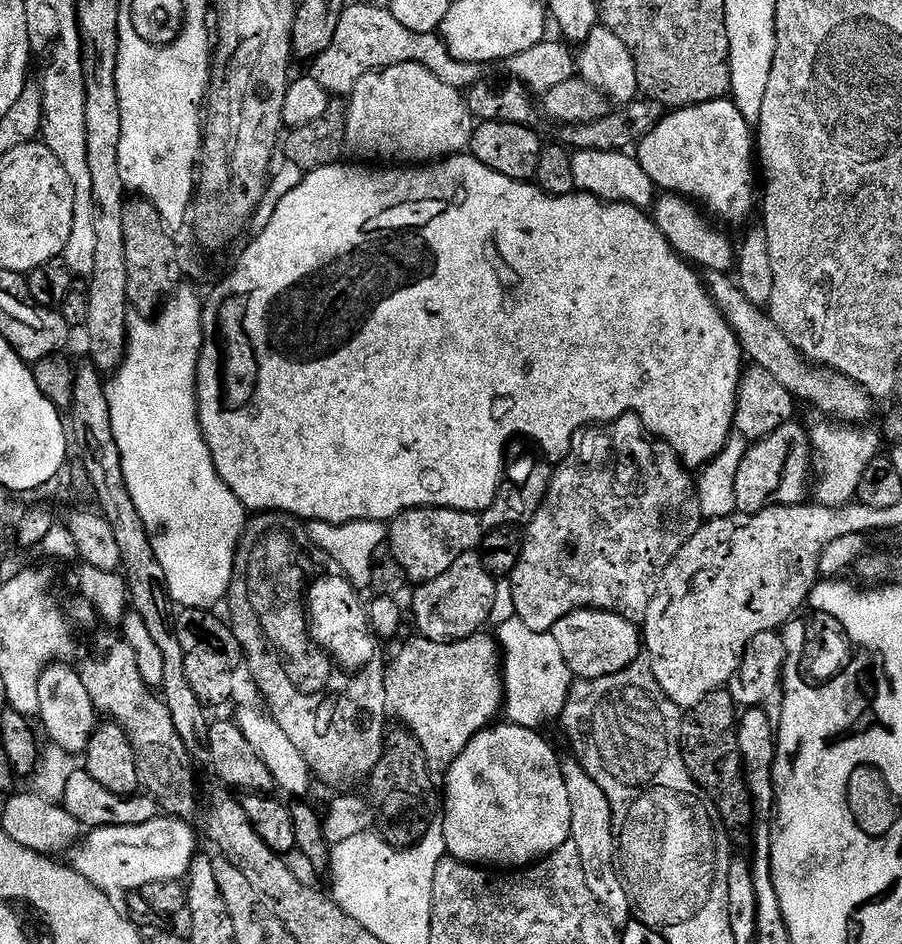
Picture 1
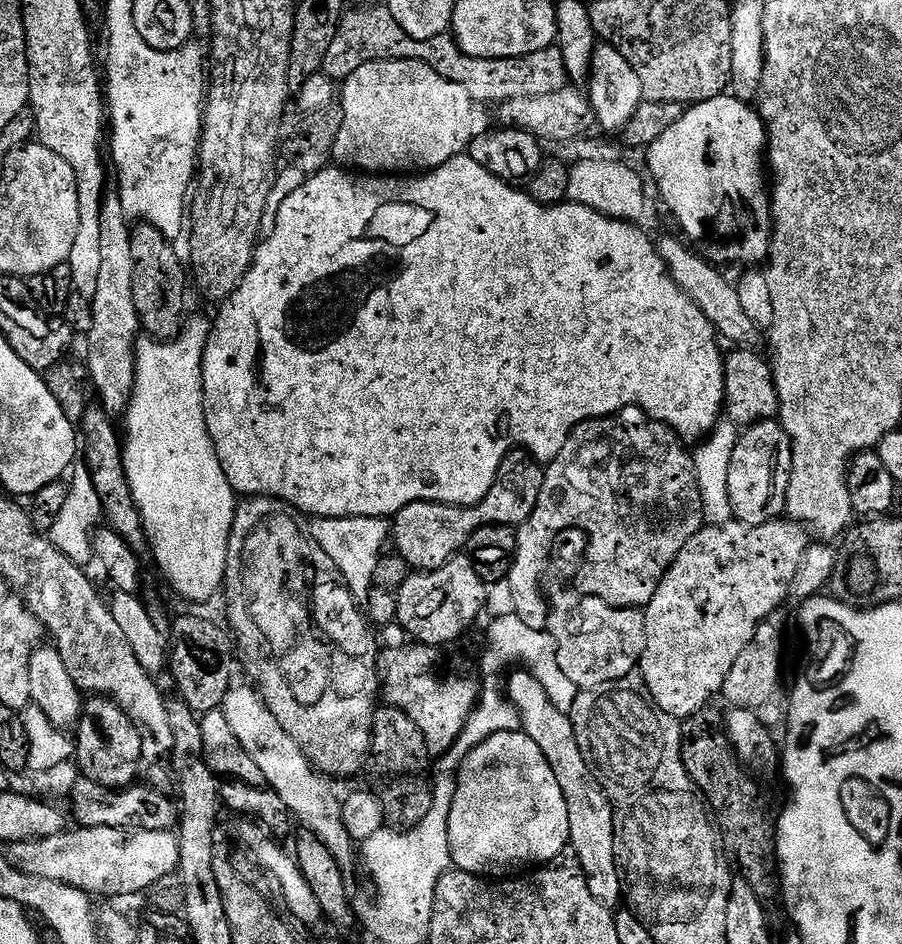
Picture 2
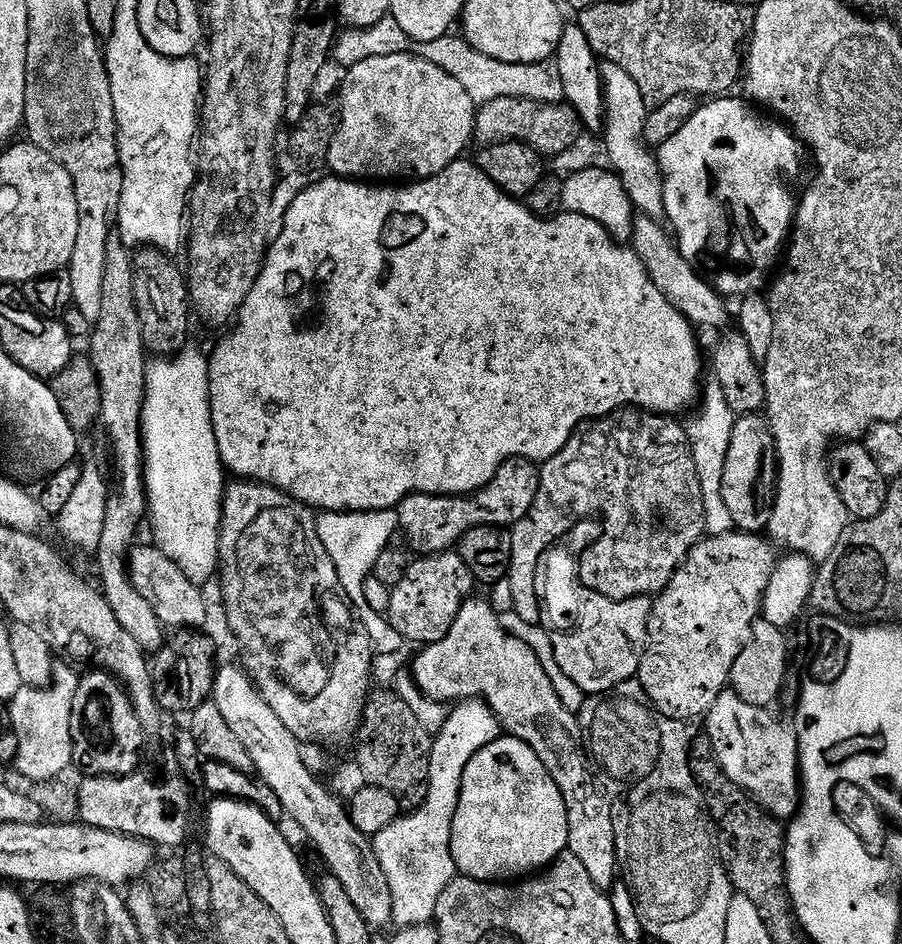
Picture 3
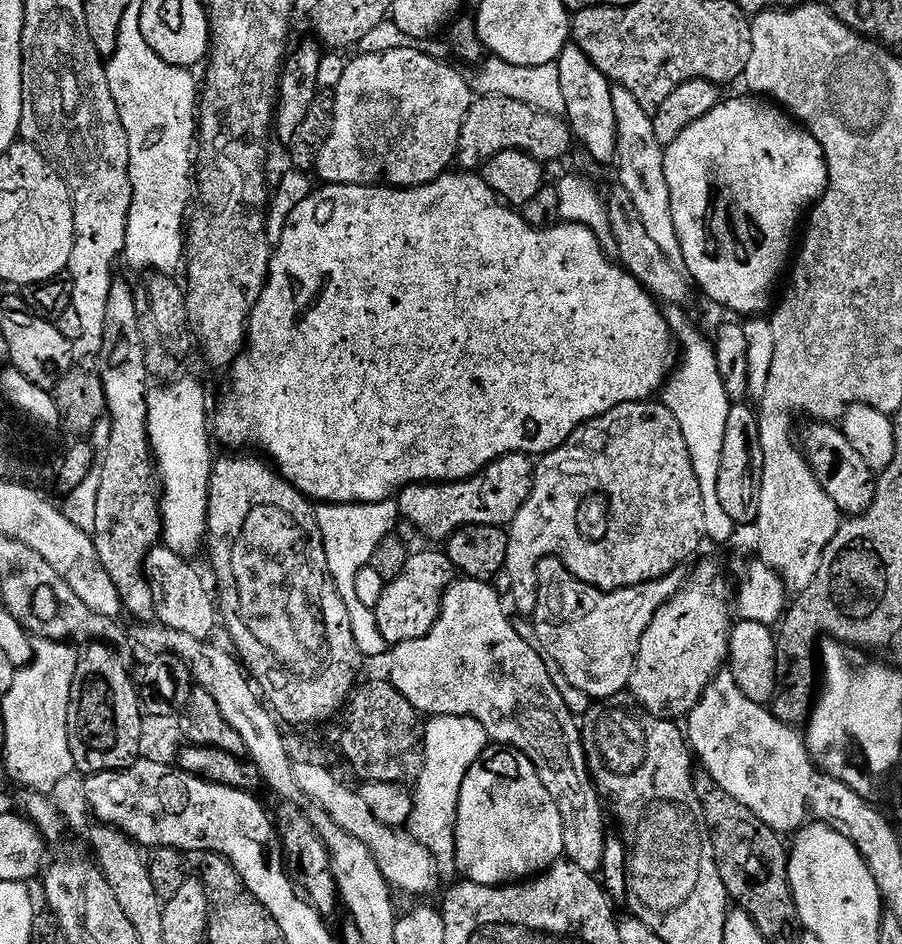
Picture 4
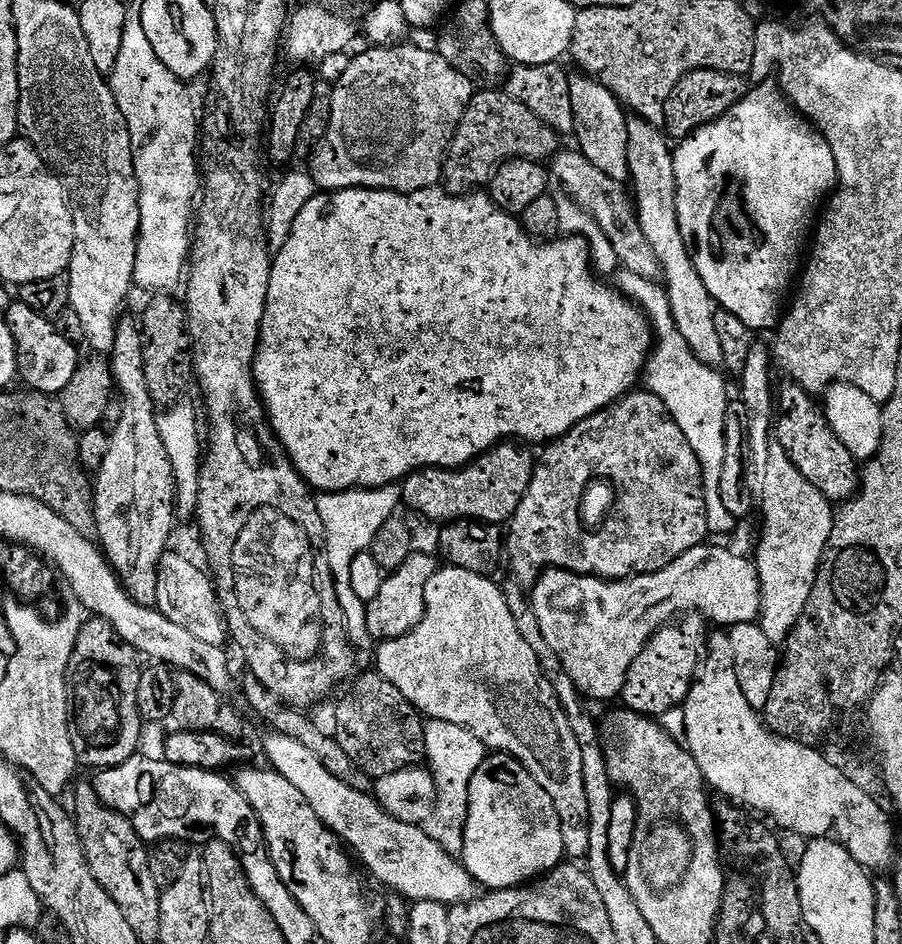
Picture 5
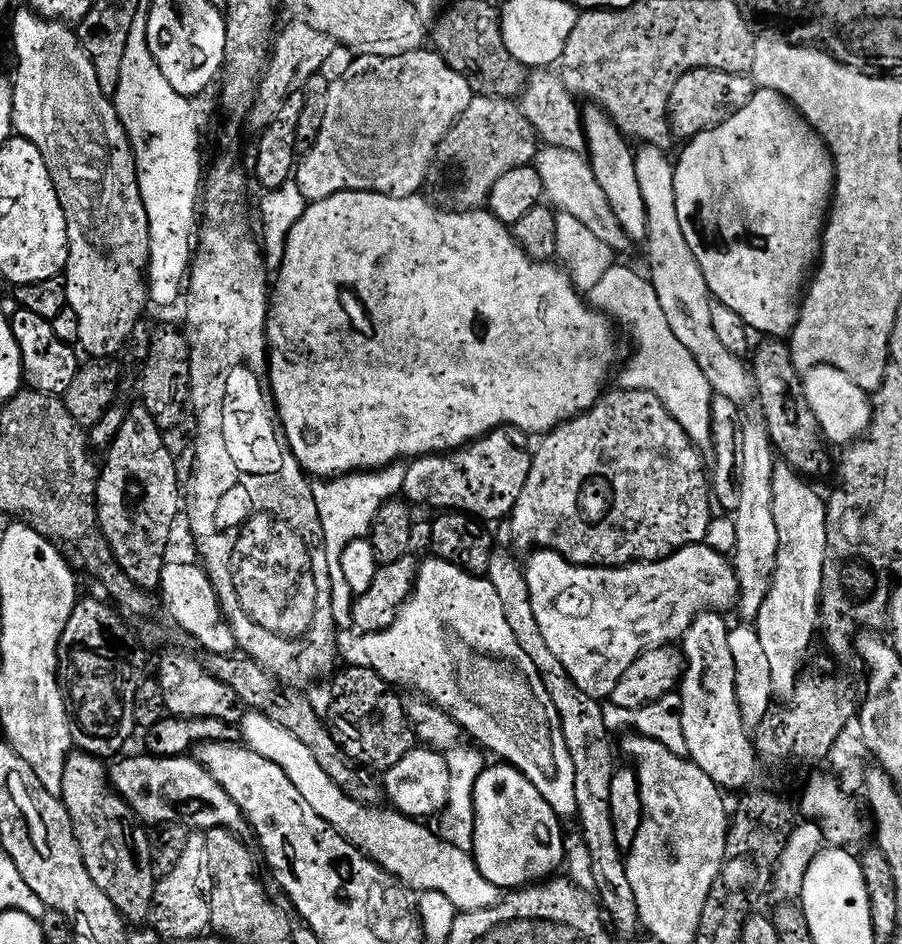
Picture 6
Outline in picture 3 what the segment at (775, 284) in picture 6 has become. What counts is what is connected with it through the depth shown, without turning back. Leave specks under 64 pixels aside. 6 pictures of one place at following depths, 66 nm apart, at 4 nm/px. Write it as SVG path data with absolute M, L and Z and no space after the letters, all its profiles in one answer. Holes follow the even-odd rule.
M712 98L701 103L690 118L690 122L686 122L686 126L682 126L682 130L678 130L678 134L674 134L674 138L670 138L658 149L658 159L660 173L664 179L664 215L667 223L672 223L673 229L671 228L671 231L674 233L674 239L682 258L686 258L686 262L696 265L697 269L707 273L706 279L708 283L713 284L721 296L725 298L733 298L732 296L743 298L753 290L760 290L760 287L764 284L764 279L766 279L766 284L769 277L773 275L772 267L775 264L777 267L778 261L781 259L782 249L785 247L792 230L798 203L797 197L795 195L792 197L792 192L788 189L788 176L799 174L800 163L803 162L804 156L806 160L806 149L796 133L785 127L783 123L777 122L775 119L772 119L772 121L767 120L764 116L759 116L755 112L757 109L751 103L748 103L748 105L743 104L740 100L728 99L732 98Z

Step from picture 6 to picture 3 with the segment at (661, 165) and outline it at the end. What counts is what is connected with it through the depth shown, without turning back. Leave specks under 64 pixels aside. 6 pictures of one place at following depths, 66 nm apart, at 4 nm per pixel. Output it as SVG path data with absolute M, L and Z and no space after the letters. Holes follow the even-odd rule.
M607 62L600 64L602 86L604 87L604 148L608 151L607 163L611 165L632 200L632 207L637 213L649 216L651 220L660 222L664 215L664 179L660 173L660 162L657 153L649 148L644 140L644 131L650 111L648 103L642 98L642 90L638 90L638 82L622 70L622 66L614 66Z

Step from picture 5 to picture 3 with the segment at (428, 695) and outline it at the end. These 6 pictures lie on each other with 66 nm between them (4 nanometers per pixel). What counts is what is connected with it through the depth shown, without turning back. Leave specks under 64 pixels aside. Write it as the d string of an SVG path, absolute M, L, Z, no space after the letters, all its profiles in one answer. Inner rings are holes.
M469 598L465 600L462 610L458 610L458 618L454 618L454 622L450 626L450 630L441 640L433 644L421 647L420 652L416 656L416 661L412 664L410 675L416 681L420 691L432 700L441 702L472 702L477 698L482 698L483 703L487 704L497 718L500 719L501 729L507 735L518 738L522 742L526 742L526 746L530 746L534 750L534 754L538 754L538 758L542 758L542 766L546 766L546 770L550 774L550 778L558 786L558 790L562 790L562 798L566 802L566 814L568 815L568 847L567 851L574 854L574 858L582 861L582 866L586 866L586 871L590 873L590 879L594 881L594 886L605 890L611 889L612 885L618 880L618 865L616 861L615 838L614 838L614 818L612 817L612 807L608 801L608 797L604 795L597 777L594 775L593 765L590 763L587 748L584 747L584 739L580 733L580 722L577 713L566 710L566 706L562 702L562 698L558 698L558 694L554 690L554 682L550 682L550 678L544 669L544 662L538 658L536 651L526 642L522 642L518 638L511 636L507 630L500 624L500 612L492 609L484 600L476 600L477 598Z

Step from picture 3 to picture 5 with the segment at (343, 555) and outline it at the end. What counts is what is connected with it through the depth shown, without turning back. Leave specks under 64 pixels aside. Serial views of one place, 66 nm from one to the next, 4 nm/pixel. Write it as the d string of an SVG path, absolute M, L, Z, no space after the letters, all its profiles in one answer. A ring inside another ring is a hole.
M387 484L381 488L355 488L349 492L326 492L316 496L318 518L322 518L324 527L324 547L328 554L330 570L336 583L336 593L342 606L344 628L348 631L348 643L357 649L373 643L370 630L366 626L368 605L350 586L350 566L354 566L354 558L358 554L369 551L374 542L374 534L382 530L382 522L397 515L402 504L402 488L400 484Z

